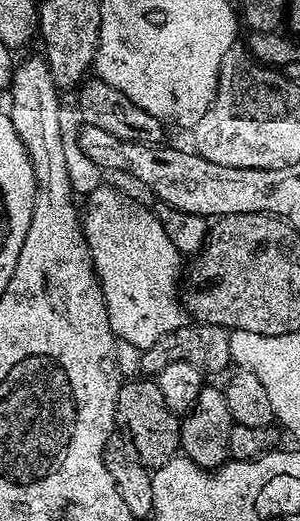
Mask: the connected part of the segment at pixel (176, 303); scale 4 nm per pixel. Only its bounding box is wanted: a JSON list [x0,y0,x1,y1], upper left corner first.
[83,185,187,351]

